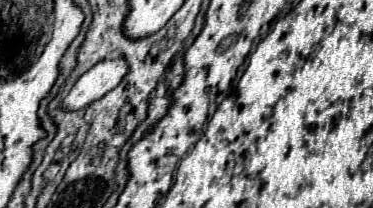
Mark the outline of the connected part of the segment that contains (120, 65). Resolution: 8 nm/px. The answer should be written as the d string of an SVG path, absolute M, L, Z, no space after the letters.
M123 55L115 59L103 59L93 65L79 81L73 85L69 95L63 99L63 109L75 111L91 105L93 101L101 99L105 93L115 89L121 79L129 73L129 65Z

